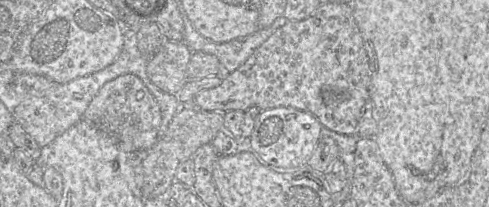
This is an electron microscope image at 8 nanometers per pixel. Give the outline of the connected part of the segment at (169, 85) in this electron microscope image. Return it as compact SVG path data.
M166 41L156 52L156 54L148 60L146 69L148 79L160 90L176 95L188 81L186 69L191 54L191 49L184 43L184 41Z

